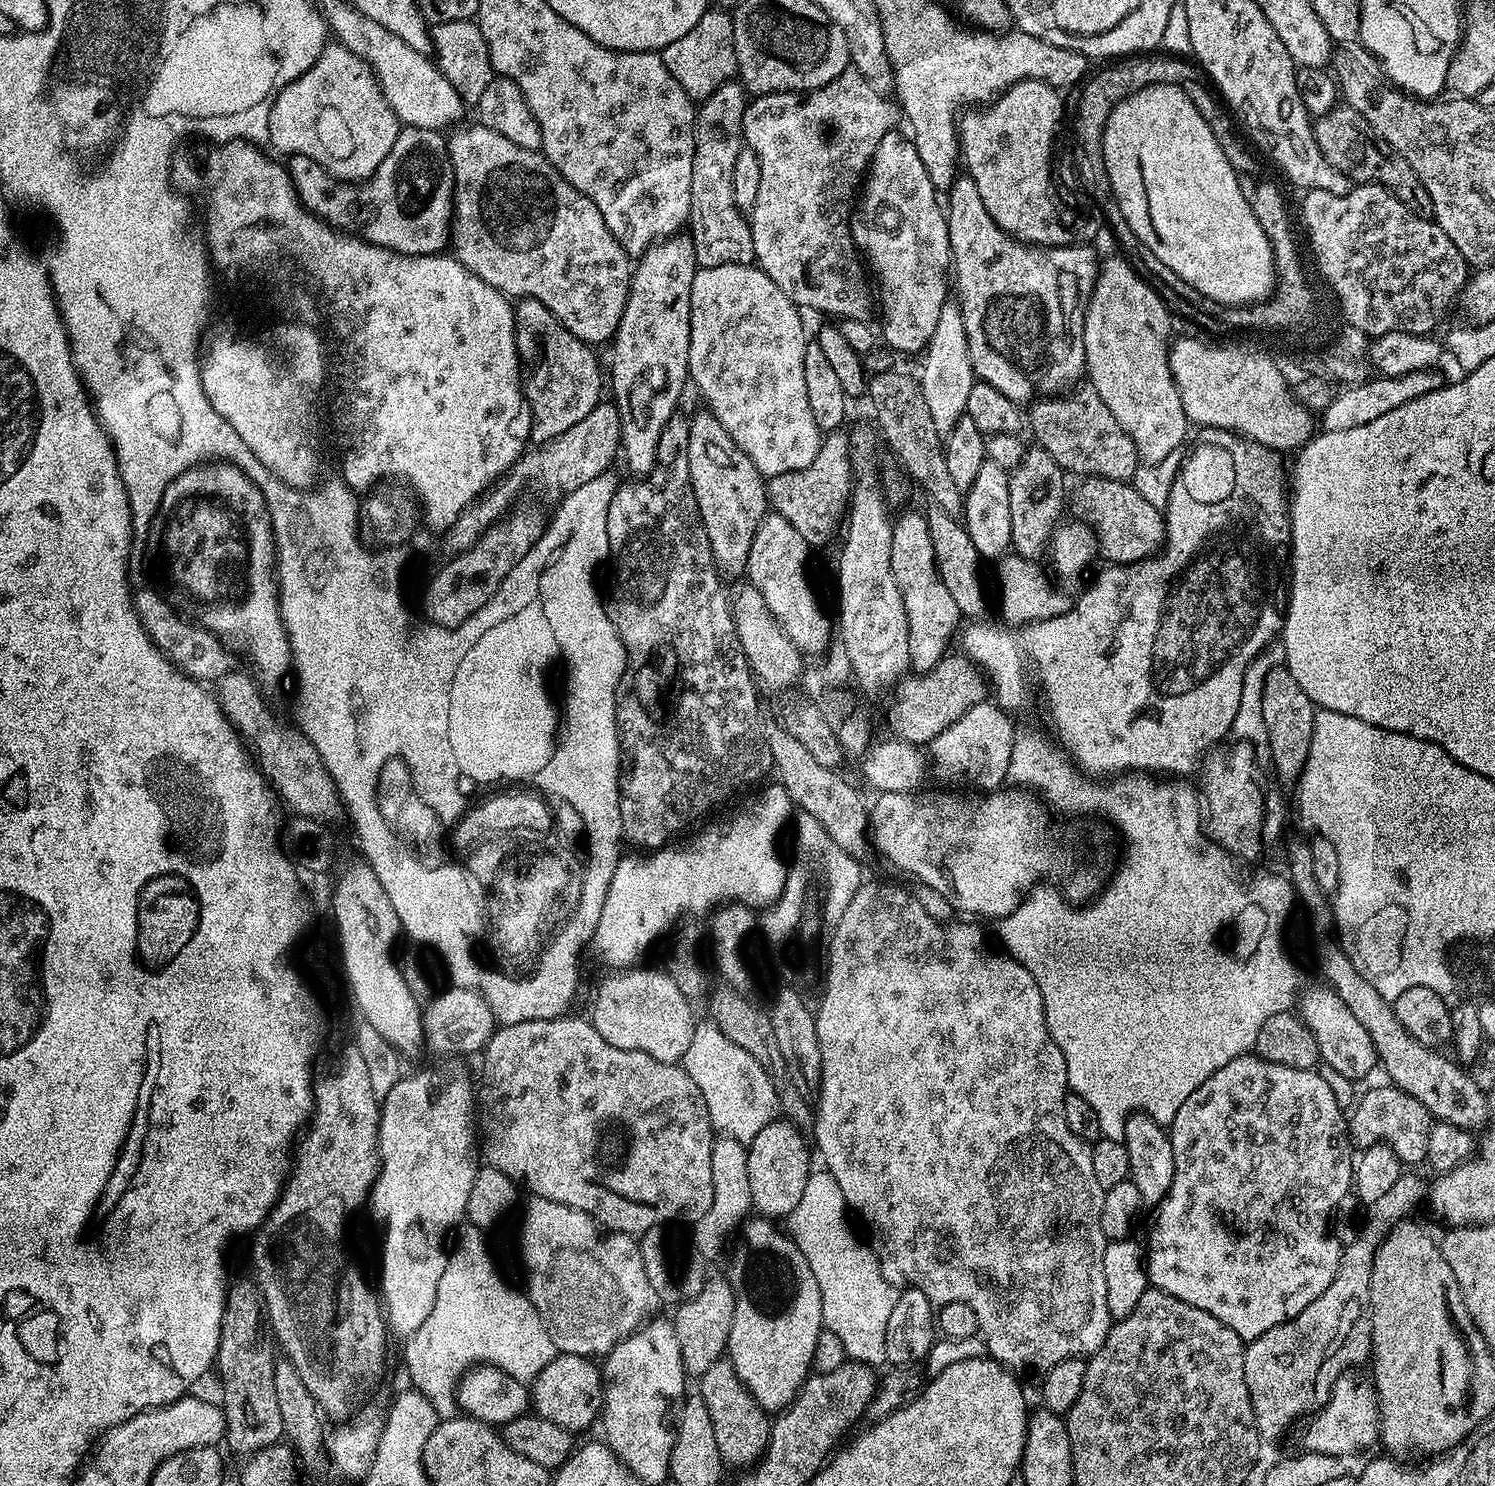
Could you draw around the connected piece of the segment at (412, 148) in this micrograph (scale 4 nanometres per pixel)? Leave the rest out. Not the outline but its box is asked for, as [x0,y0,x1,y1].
[286,127,456,256]

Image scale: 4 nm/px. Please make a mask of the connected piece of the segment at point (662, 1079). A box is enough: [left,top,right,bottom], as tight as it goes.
[478,1014,714,1234]

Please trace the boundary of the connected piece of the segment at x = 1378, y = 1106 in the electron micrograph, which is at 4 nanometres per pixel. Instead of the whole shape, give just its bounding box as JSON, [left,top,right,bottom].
[1348,1087,1434,1166]

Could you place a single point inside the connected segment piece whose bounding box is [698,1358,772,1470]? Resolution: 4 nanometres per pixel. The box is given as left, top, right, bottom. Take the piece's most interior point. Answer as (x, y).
(742, 1428)

